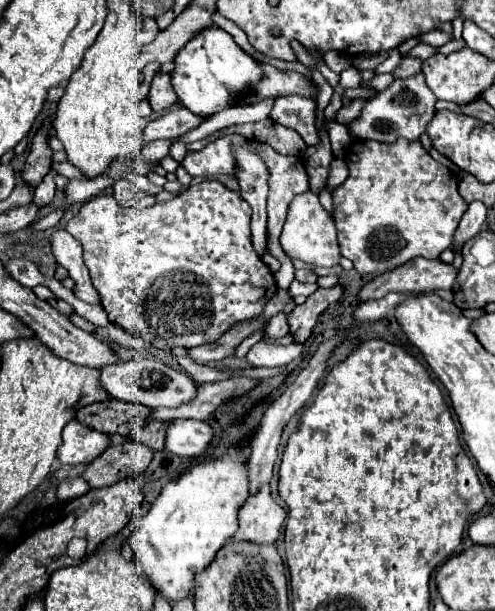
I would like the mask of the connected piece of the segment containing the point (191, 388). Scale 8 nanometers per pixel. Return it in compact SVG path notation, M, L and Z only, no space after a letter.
M139 359L139 361L121 361L113 367L99 369L101 373L101 385L109 391L113 399L121 401L133 401L141 403L145 407L179 407L189 403L197 395L197 383L191 379L191 375L169 367L155 359Z

